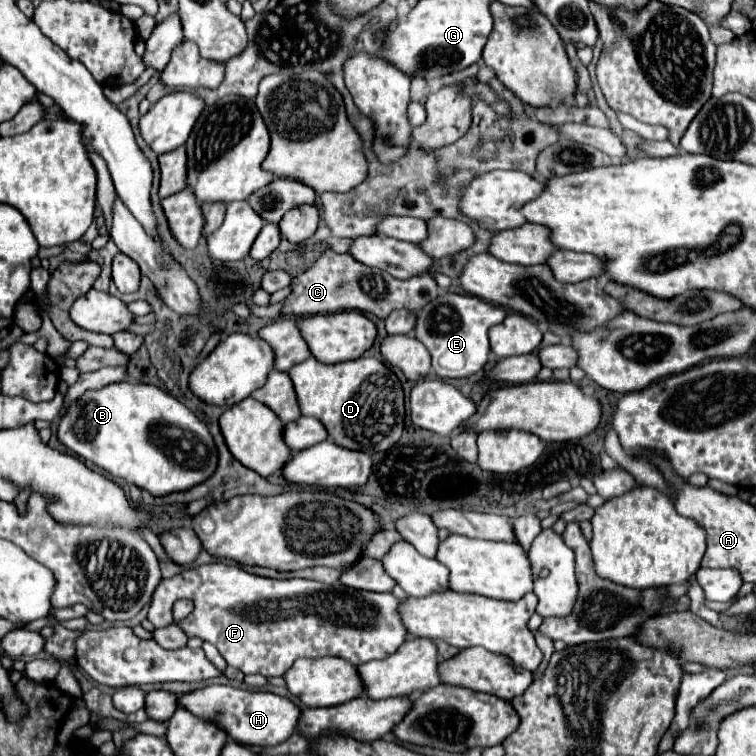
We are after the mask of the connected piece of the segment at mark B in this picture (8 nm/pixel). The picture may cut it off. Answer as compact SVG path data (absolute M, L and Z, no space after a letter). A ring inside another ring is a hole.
M117 382L85 392L59 420L57 438L77 456L155 496L187 490L207 480L217 466L207 426L169 392L143 382Z

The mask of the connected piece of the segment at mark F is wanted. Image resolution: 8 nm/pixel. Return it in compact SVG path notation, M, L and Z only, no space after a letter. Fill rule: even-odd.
M221 562L195 566L179 576L159 582L157 590L153 592L147 616L155 628L163 628L173 622L173 604L181 598L187 598L195 604L193 612L179 622L185 634L189 638L199 636L201 640L217 646L227 664L239 668L243 674L283 676L297 658L321 658L321 656L339 656L351 662L353 666L359 666L369 660L387 658L407 640L407 628L403 626L403 620L399 616L399 600L393 594L355 590L345 588L343 584L331 586L305 578L275 580Z

